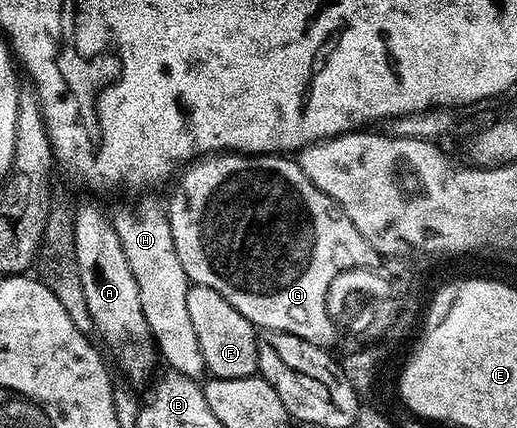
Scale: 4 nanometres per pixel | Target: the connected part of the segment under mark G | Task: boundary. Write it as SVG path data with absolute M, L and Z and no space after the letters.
M206 154L188 163L176 175L173 184L173 195L167 201L167 213L171 236L175 240L175 252L179 252L179 264L183 264L183 272L187 272L190 283L215 288L219 296L223 296L236 310L243 312L243 316L247 316L247 320L262 331L291 333L316 346L328 347L333 336L333 326L329 326L329 318L325 318L325 261L333 259L333 250L357 250L357 262L362 272L375 269L379 261L377 250L371 248L371 244L367 244L363 236L359 236L359 228L355 228L355 224L347 220L347 216L333 203L331 196L319 192L319 188L315 188L315 184L307 180L303 168L292 157L279 154Z

